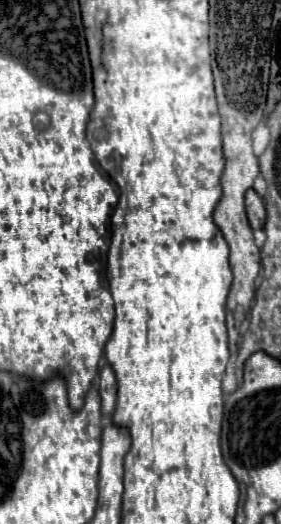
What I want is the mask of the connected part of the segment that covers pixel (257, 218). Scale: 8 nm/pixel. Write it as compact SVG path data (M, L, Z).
M249 189L245 193L245 209L247 209L249 225L253 229L261 229L263 223L265 223L265 203L253 189Z

